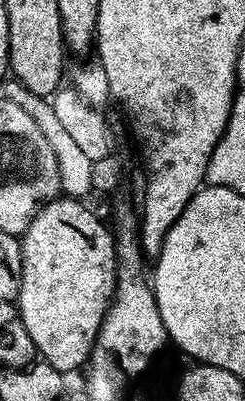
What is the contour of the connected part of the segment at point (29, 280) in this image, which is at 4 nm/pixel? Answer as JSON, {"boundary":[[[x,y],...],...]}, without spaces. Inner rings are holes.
{"boundary":[[[57,197],[44,204],[40,212],[34,217],[34,221],[24,230],[20,248],[22,249],[22,289],[20,290],[20,298],[18,306],[20,316],[26,325],[26,333],[30,333],[30,341],[34,341],[36,346],[36,354],[43,362],[50,364],[54,369],[65,373],[76,371],[80,366],[83,368],[85,364],[91,360],[92,348],[96,346],[96,338],[100,332],[102,321],[108,312],[108,306],[112,303],[112,297],[116,293],[116,240],[113,232],[91,211],[88,207],[83,207],[76,199],[64,199],[65,197]]]}

